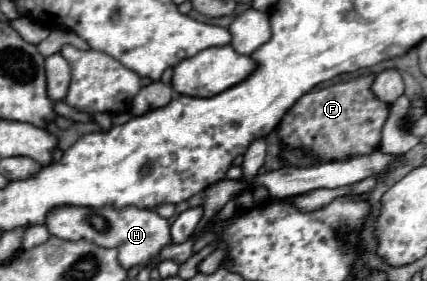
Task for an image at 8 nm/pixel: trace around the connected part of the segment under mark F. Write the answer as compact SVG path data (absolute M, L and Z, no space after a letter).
M366 75L302 95L280 121L278 135L282 145L292 149L308 149L326 161L346 159L352 155L370 155L376 151L390 105L372 95L372 81L374 75Z

